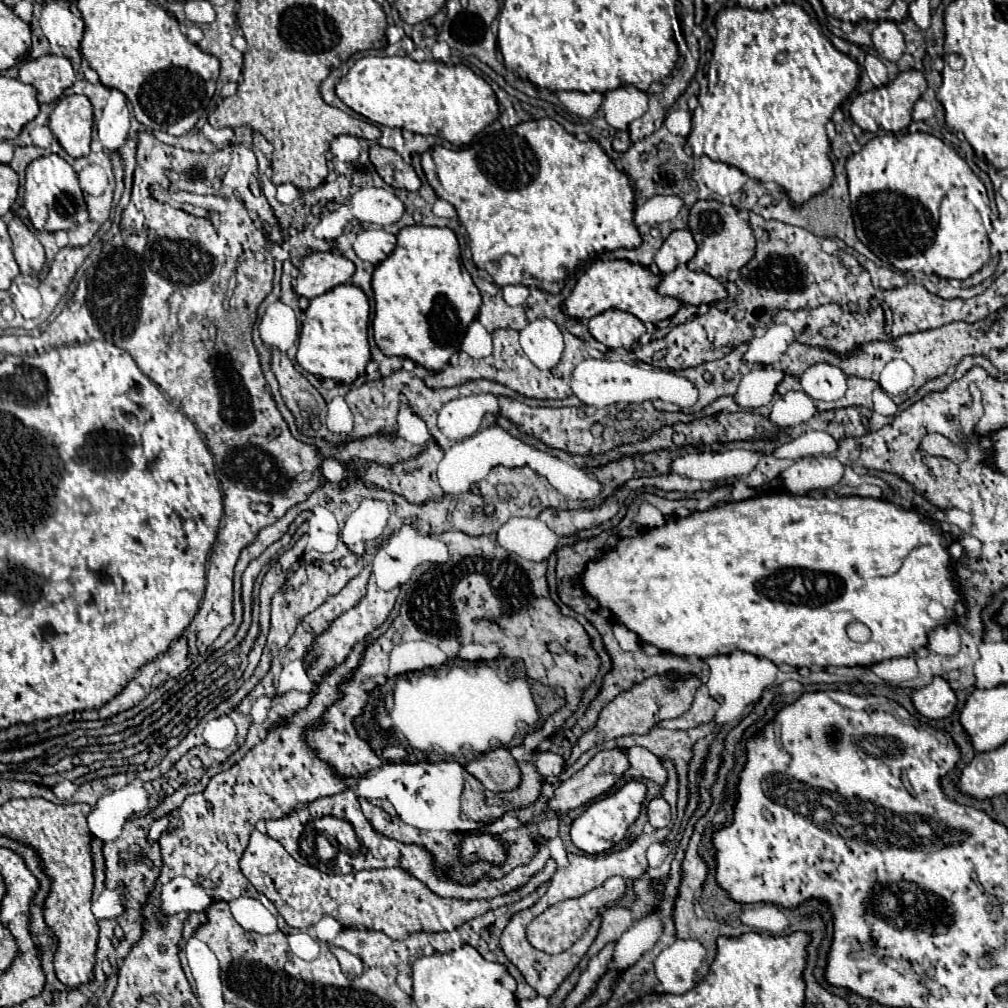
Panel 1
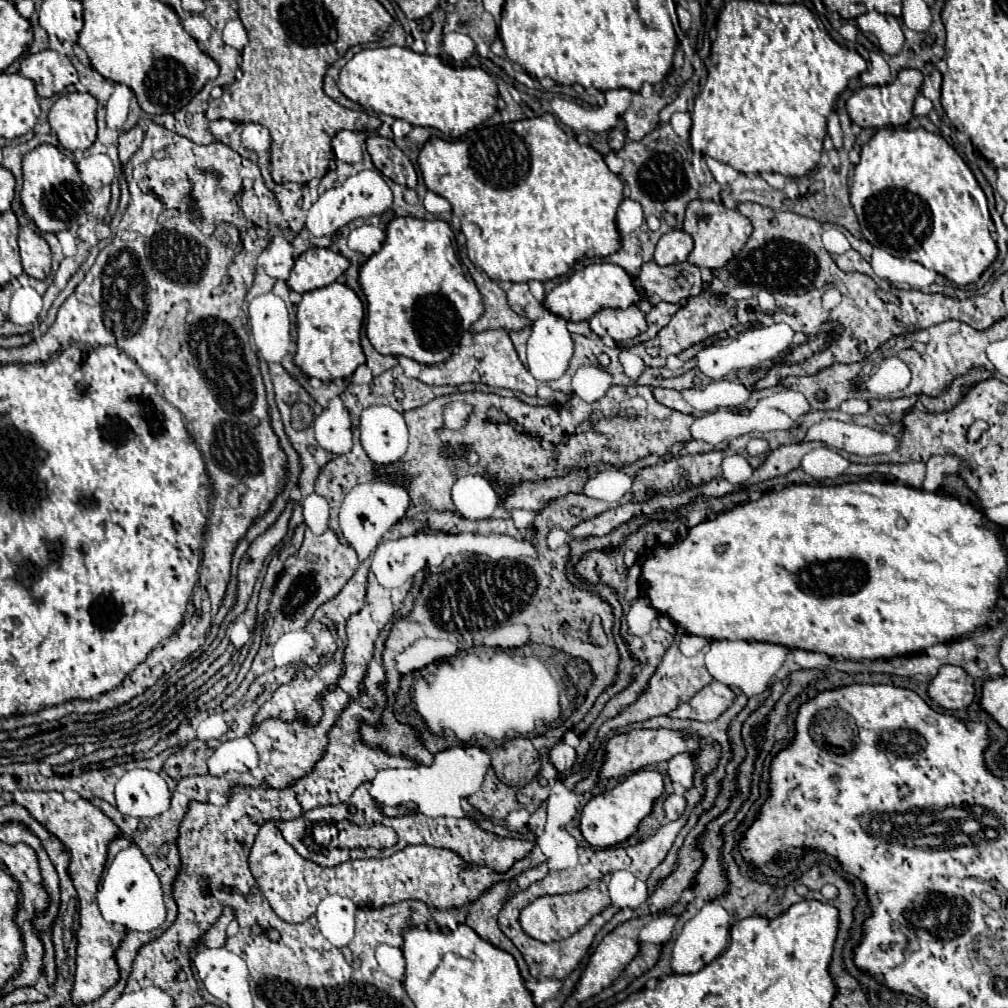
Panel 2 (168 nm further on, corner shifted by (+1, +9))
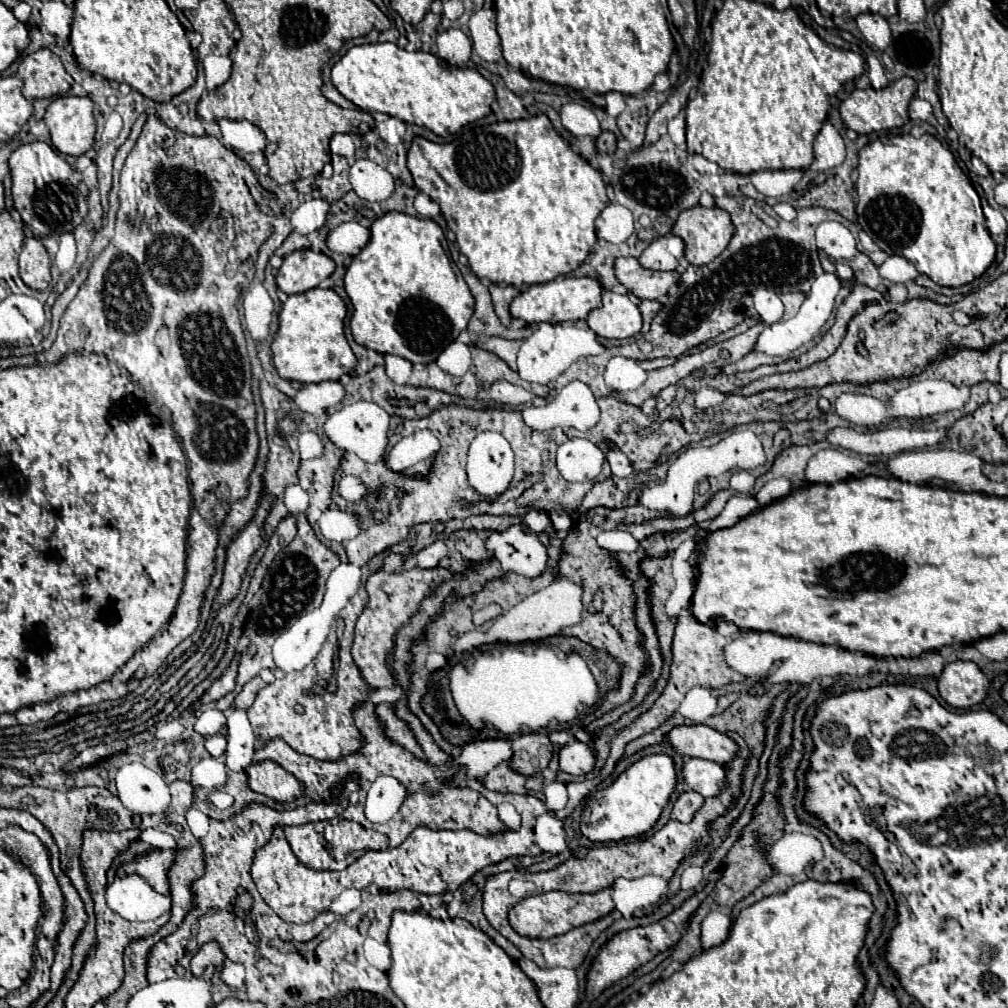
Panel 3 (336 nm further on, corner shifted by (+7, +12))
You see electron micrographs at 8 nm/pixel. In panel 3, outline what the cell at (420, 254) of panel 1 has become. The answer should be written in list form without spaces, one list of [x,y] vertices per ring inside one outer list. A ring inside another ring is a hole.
[[[390,211],[372,223],[368,245],[354,257],[344,277],[344,289],[354,305],[350,329],[356,343],[378,353],[400,355],[412,363],[432,363],[466,329],[470,313],[474,313],[474,297],[470,297],[466,281],[452,271],[440,237],[444,233],[436,221],[398,211]]]

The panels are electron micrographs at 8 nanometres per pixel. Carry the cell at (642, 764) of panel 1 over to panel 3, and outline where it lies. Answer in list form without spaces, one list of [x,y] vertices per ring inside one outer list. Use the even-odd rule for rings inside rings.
[[[688,757],[684,761],[682,779],[692,791],[700,793],[702,797],[712,797],[726,785],[722,765],[696,757]]]

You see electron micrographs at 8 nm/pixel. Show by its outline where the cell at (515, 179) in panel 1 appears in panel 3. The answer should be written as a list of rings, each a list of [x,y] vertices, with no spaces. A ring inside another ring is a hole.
[[[534,115],[522,121],[502,121],[502,123],[492,123],[492,125],[484,125],[484,133],[482,135],[474,135],[470,129],[462,133],[456,141],[452,143],[432,143],[424,137],[414,137],[412,147],[408,149],[408,169],[414,177],[414,185],[418,187],[420,193],[428,195],[432,201],[436,201],[444,213],[448,213],[454,223],[456,223],[456,243],[460,247],[460,251],[468,257],[468,263],[472,267],[472,271],[478,277],[486,277],[492,283],[504,283],[504,285],[514,285],[520,287],[524,283],[534,285],[534,283],[546,283],[552,281],[560,275],[566,275],[570,271],[574,271],[580,263],[584,263],[584,259],[590,255],[592,247],[596,245],[596,229],[594,229],[594,221],[598,217],[598,213],[610,203],[608,195],[606,195],[606,183],[602,179],[602,173],[598,169],[594,169],[582,155],[578,155],[576,151],[572,151],[572,147],[554,131],[550,119],[546,115]]]

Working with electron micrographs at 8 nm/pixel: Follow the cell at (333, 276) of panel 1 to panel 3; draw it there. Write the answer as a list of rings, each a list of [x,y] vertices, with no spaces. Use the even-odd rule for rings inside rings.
[[[302,249],[284,257],[284,263],[276,275],[276,283],[284,293],[294,295],[318,287],[332,273],[334,261],[328,255],[312,249]]]

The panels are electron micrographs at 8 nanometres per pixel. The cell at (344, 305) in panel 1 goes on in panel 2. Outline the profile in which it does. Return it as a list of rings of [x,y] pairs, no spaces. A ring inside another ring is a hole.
[[[332,282],[324,288],[302,294],[302,302],[296,306],[296,356],[294,364],[310,378],[322,382],[348,378],[364,364],[364,352],[360,346],[360,328],[364,318],[364,306],[360,298],[342,282]]]

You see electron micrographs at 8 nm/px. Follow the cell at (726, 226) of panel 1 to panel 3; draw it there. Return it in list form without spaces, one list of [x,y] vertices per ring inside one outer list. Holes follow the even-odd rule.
[[[696,205],[680,213],[672,233],[682,237],[690,265],[706,265],[728,247],[734,237],[734,225],[724,209]]]

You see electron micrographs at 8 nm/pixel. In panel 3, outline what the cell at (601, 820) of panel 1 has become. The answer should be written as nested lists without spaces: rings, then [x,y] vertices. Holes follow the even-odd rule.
[[[648,755],[628,767],[610,787],[594,793],[584,807],[580,831],[594,843],[620,841],[648,831],[660,817],[676,785],[674,761],[668,755]]]

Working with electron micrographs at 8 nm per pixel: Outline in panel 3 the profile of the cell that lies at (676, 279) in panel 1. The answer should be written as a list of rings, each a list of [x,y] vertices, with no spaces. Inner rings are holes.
[[[616,259],[616,277],[618,281],[628,287],[638,299],[660,299],[668,293],[668,287],[678,283],[678,271],[662,271],[654,273],[640,265],[638,259]]]

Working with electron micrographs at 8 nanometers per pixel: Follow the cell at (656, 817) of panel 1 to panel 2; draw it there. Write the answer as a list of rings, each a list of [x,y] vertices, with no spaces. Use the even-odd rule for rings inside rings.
[[[678,794],[668,796],[668,800],[664,802],[664,810],[666,810],[668,820],[678,820],[682,816],[684,808],[686,808],[686,798],[678,796]]]

